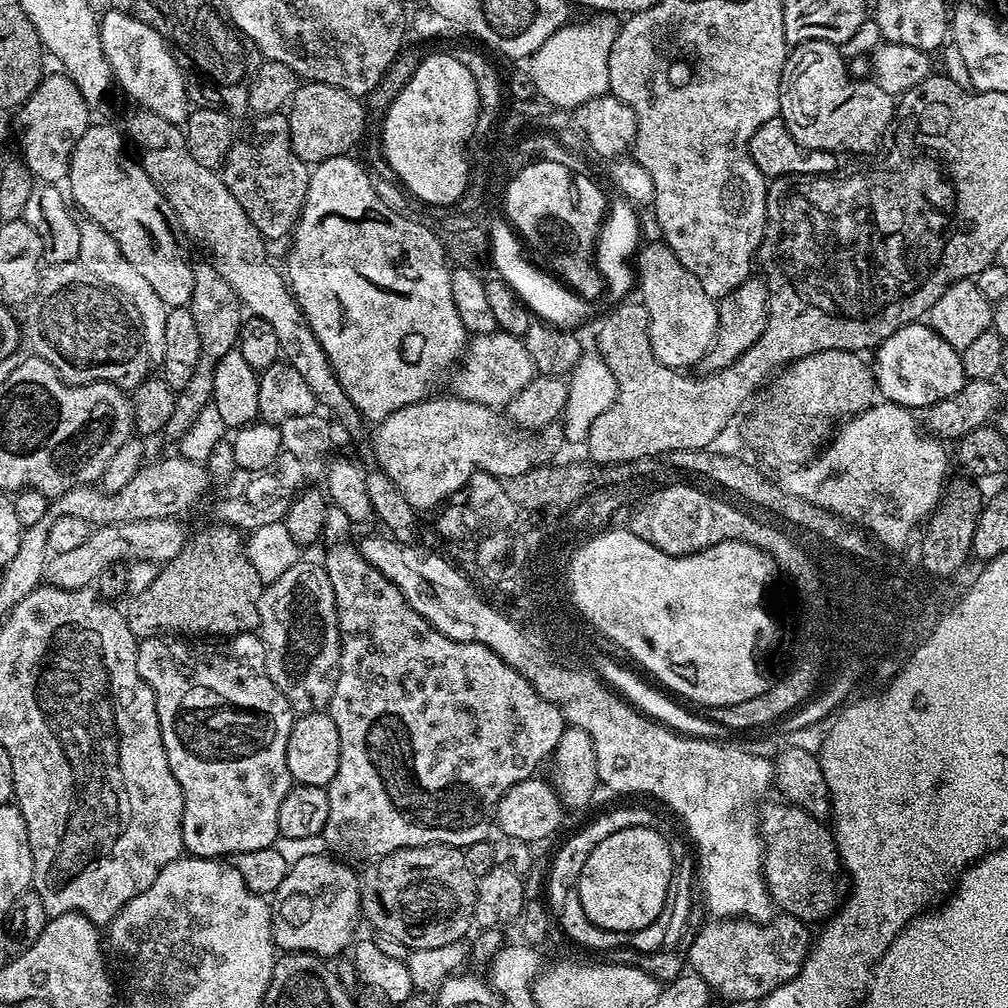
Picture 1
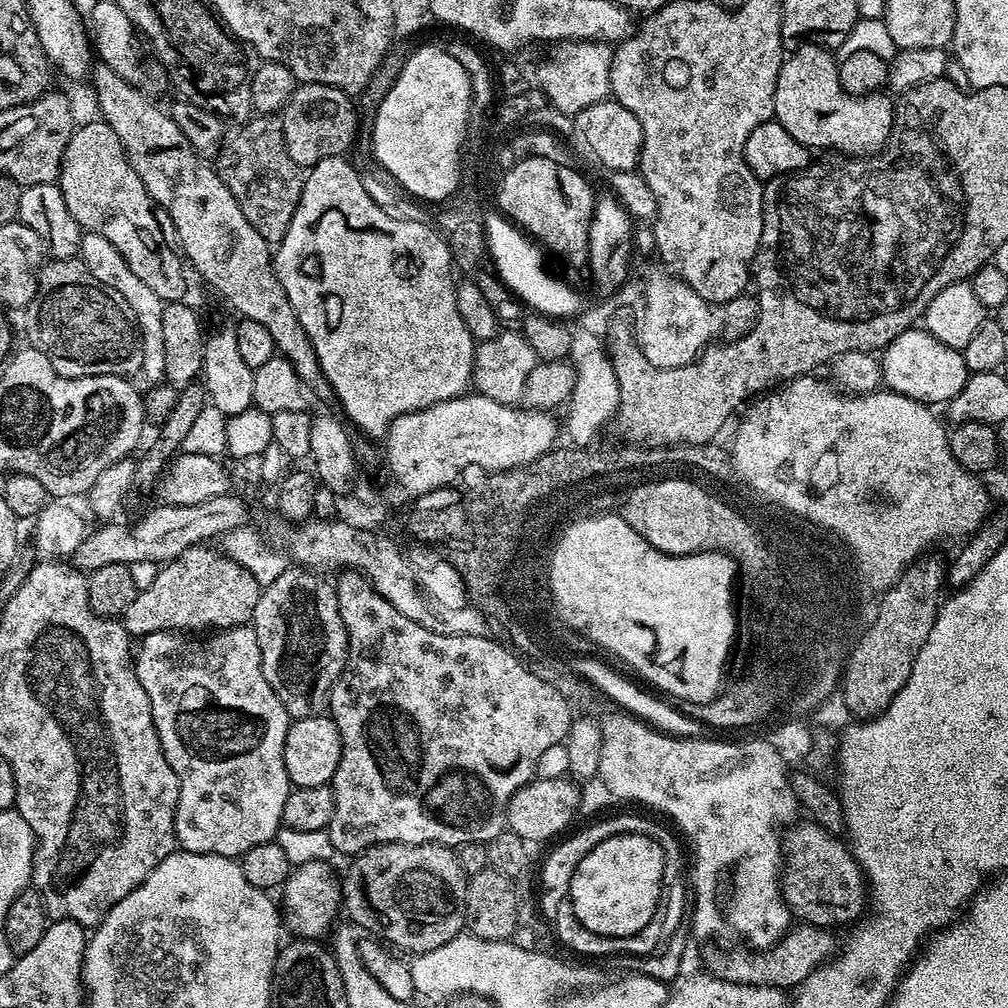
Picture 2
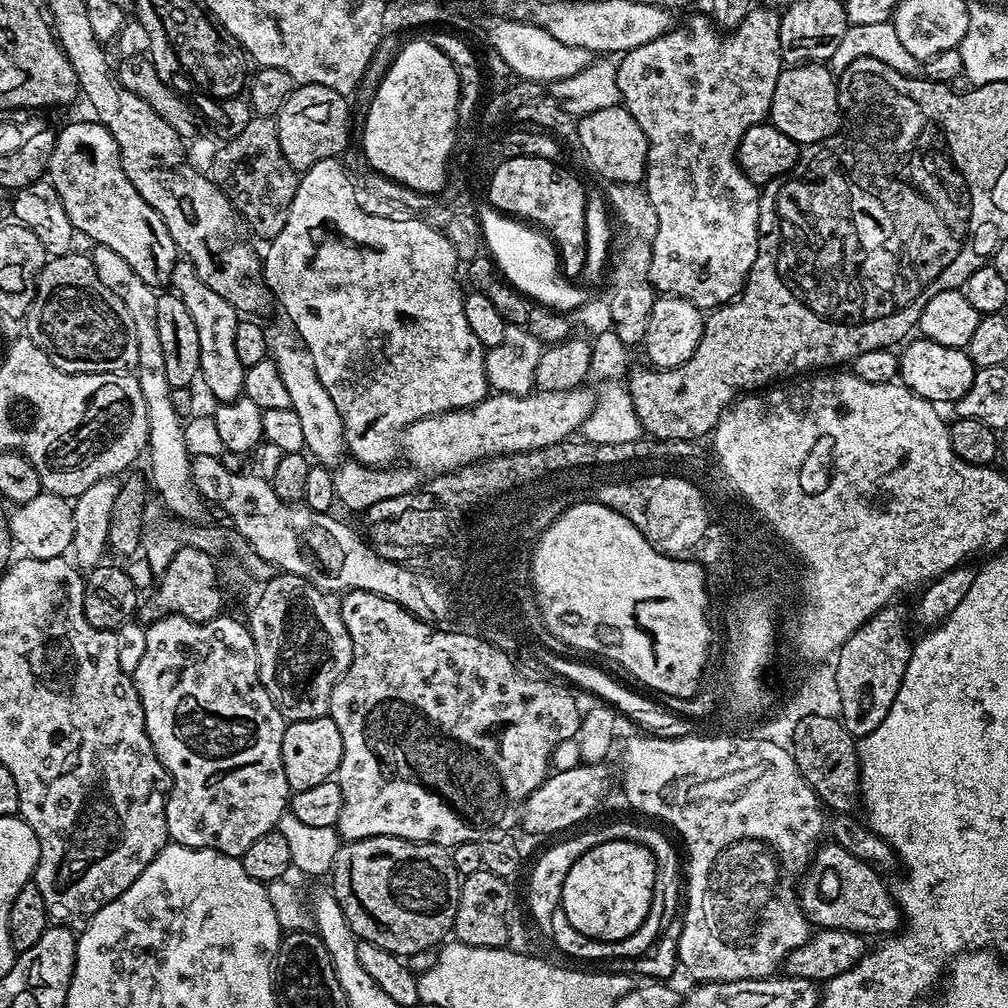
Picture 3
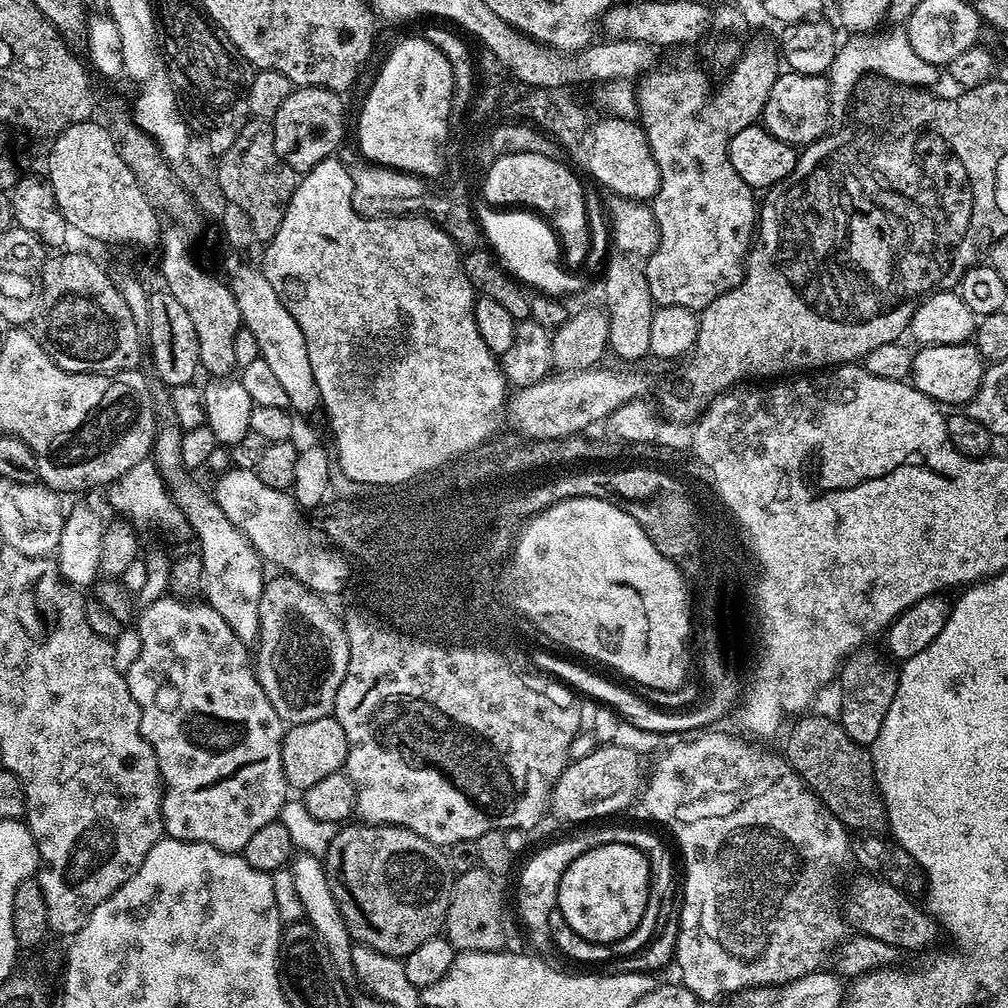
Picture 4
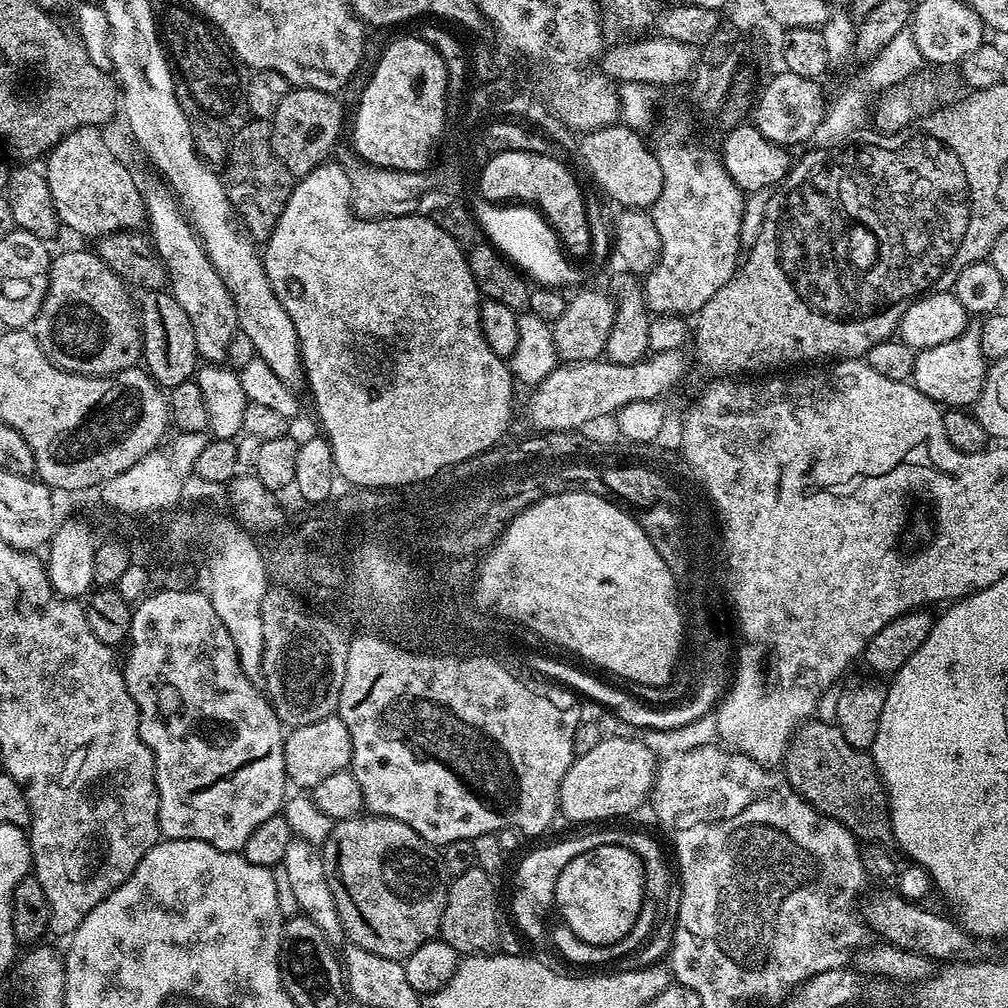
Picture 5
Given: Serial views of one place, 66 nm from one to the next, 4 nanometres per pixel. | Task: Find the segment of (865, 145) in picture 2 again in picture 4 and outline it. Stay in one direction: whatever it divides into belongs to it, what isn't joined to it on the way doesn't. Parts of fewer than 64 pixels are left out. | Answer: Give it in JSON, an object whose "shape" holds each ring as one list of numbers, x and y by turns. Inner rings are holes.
{"shape":[[784,70,777,76,766,98,762,124,770,134,774,134,774,138,782,142,793,146,807,146,829,131,828,116,832,115,830,90,827,79,823,75,811,76]]}

